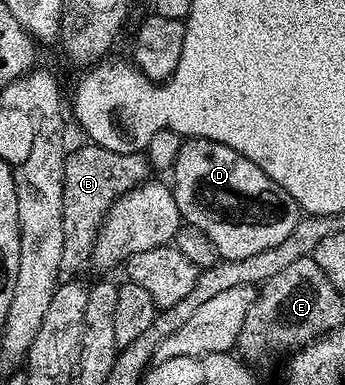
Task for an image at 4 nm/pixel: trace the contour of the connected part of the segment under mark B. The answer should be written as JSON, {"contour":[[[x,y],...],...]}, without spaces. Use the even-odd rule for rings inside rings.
{"contour":[[[87,145],[77,151],[69,150],[64,161],[64,184],[62,185],[62,205],[64,206],[64,234],[77,235],[90,245],[96,240],[96,231],[104,214],[119,195],[125,195],[137,185],[149,182],[150,163],[136,149],[111,151],[105,147]]]}

